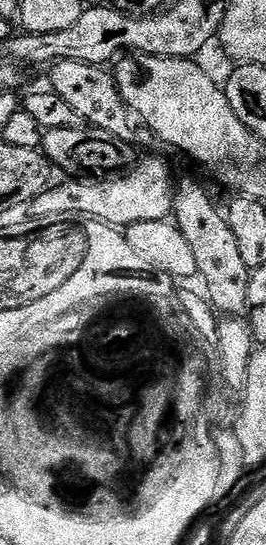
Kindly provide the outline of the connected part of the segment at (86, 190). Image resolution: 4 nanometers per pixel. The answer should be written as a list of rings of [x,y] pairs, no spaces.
[[[146,157],[127,177],[122,176],[113,179],[66,179],[63,185],[55,184],[31,201],[28,212],[34,217],[42,217],[38,219],[50,219],[55,215],[96,217],[115,227],[165,221],[173,214],[176,177],[170,174],[170,165],[164,158]]]

